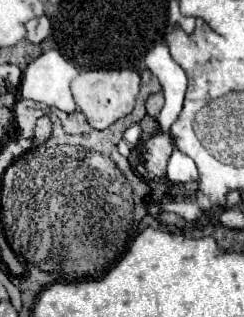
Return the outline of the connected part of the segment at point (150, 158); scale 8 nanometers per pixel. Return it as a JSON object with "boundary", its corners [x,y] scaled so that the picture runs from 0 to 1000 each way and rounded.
{"boundary":[[[635,420],[619,438],[602,438],[586,451],[586,514],[602,527],[602,539],[635,558],[668,558],[684,539],[684,508],[701,495],[709,476],[709,451],[701,451],[701,426],[693,420]]]}

